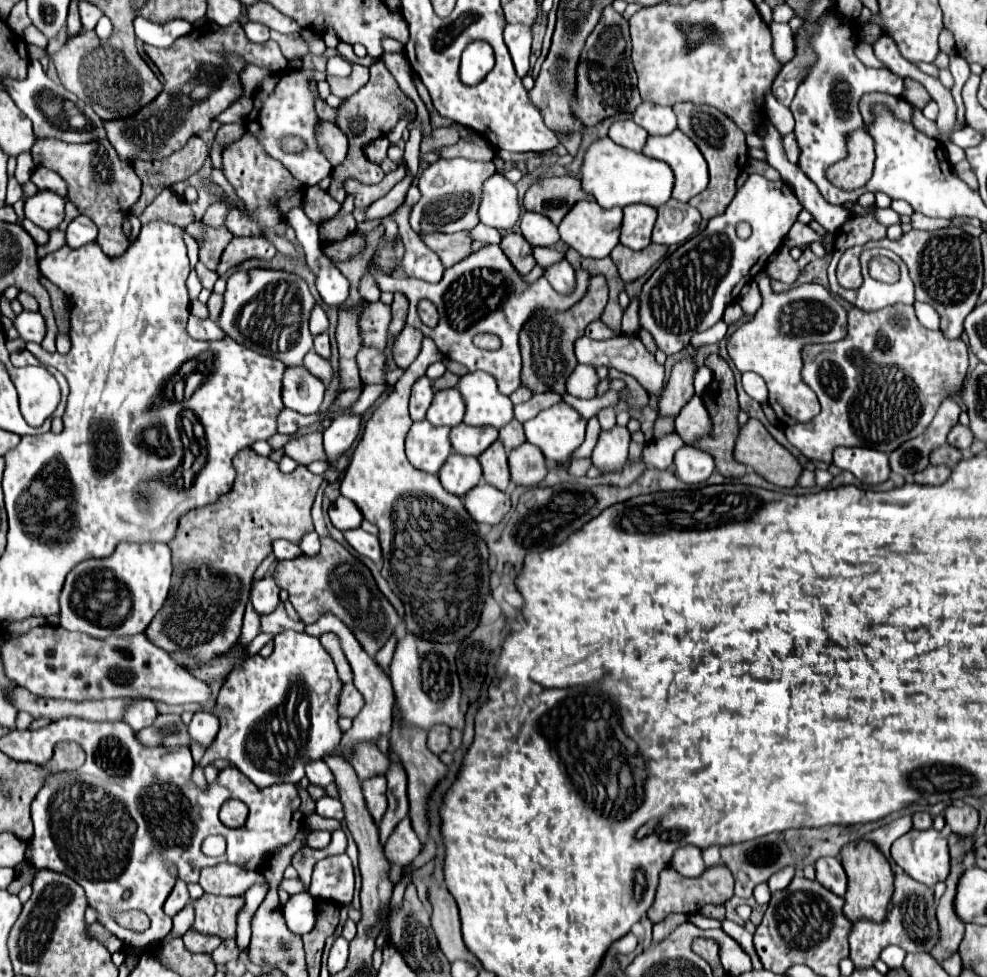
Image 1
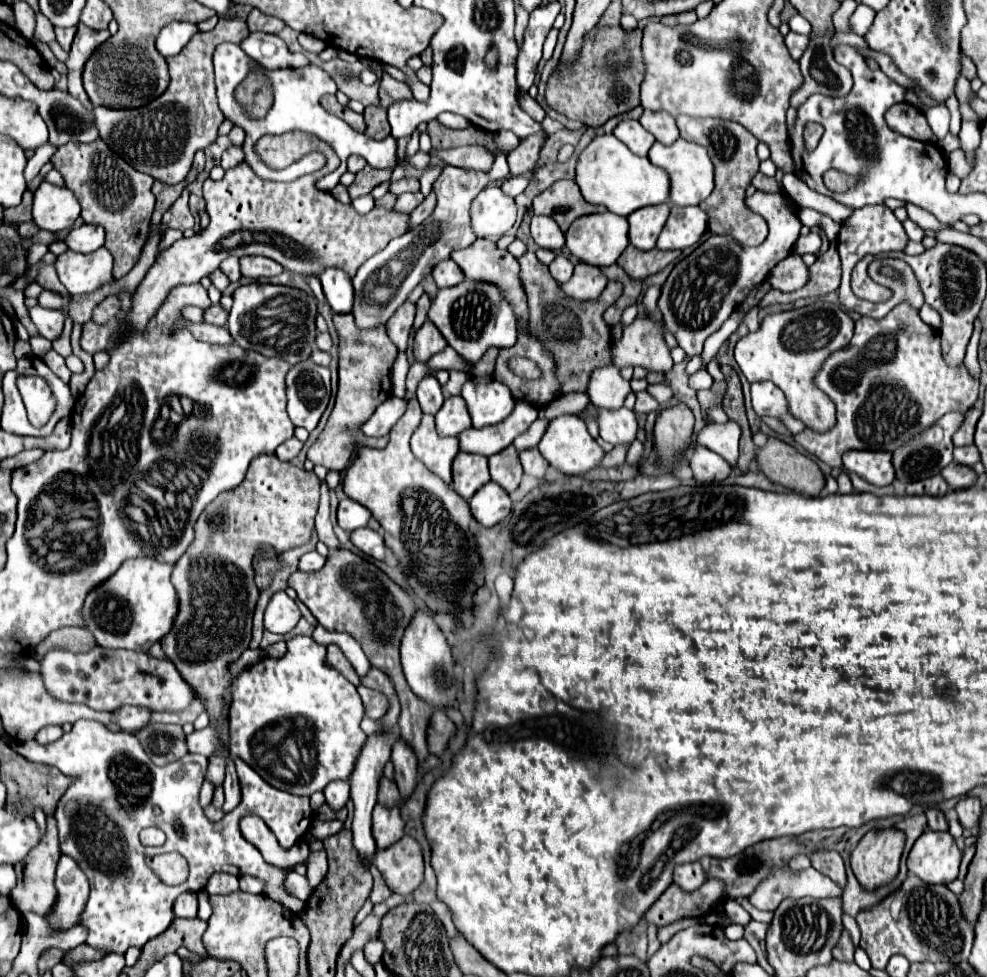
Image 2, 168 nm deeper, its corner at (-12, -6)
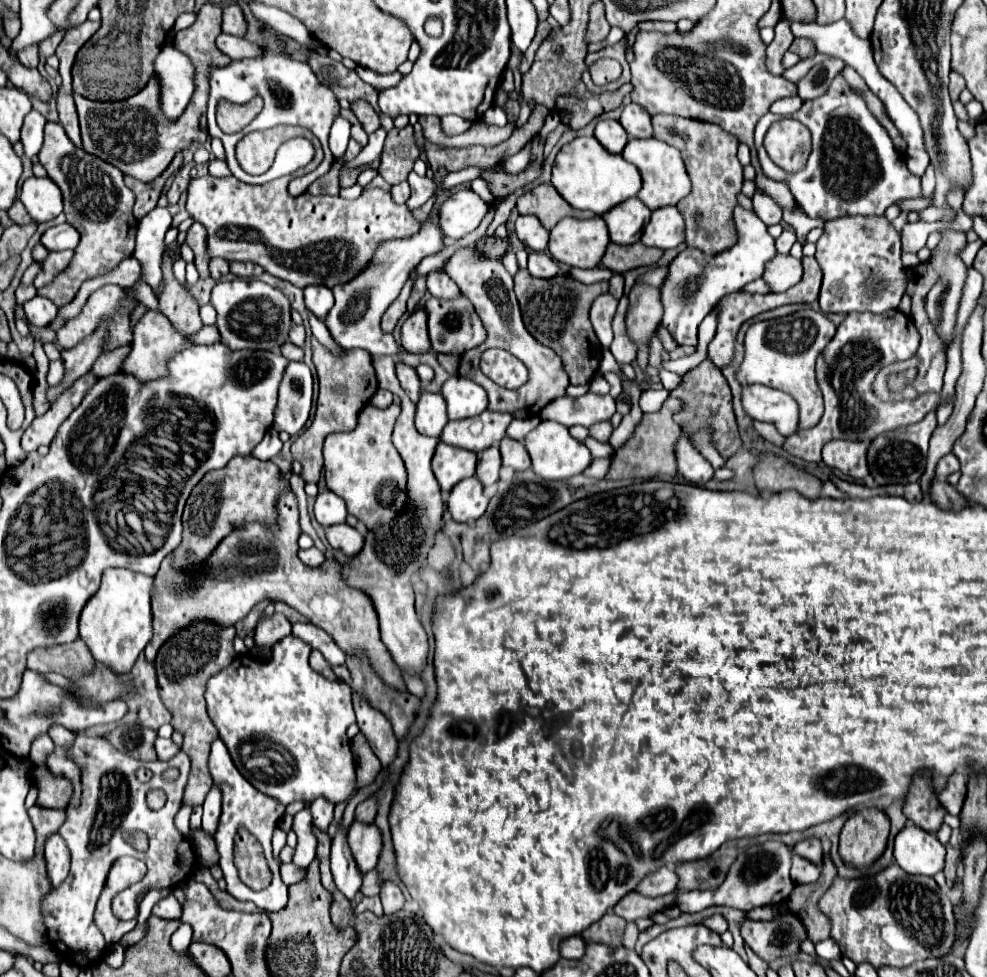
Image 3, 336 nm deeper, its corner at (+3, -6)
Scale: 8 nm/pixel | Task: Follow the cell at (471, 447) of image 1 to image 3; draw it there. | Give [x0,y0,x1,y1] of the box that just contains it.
[440,410,512,452]

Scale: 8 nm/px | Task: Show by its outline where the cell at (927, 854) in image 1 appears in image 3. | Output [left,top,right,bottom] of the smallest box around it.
[894,822,946,876]

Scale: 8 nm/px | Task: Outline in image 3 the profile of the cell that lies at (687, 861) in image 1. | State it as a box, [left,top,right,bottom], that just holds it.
[636,866,676,896]

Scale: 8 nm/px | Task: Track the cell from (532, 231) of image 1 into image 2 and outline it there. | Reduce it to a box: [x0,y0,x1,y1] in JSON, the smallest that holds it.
[531,216,565,252]

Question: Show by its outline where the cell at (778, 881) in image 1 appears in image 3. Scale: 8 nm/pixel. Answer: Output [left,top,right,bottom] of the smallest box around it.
[792,854,820,884]

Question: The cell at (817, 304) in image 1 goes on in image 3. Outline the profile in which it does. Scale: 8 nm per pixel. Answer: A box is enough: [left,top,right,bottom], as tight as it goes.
[738,308,836,428]

